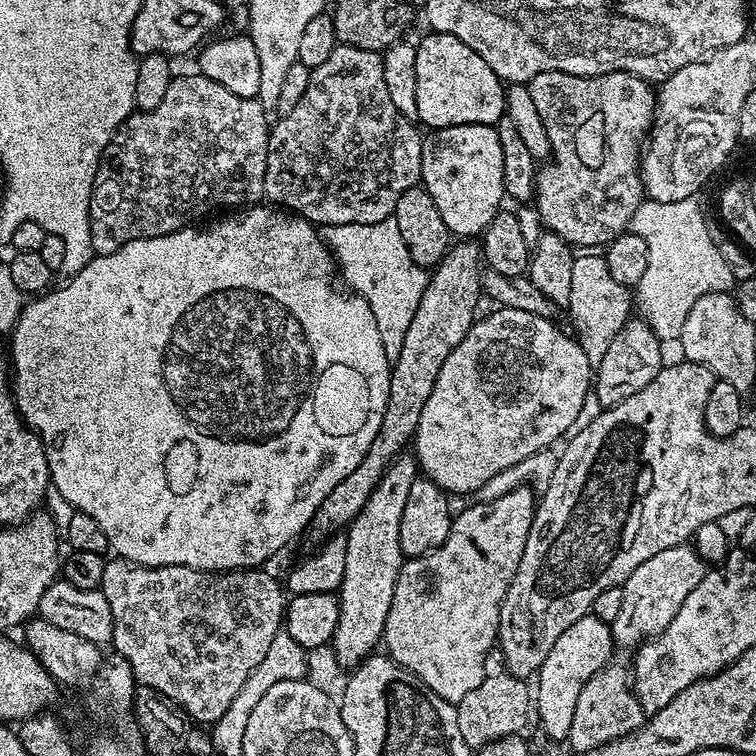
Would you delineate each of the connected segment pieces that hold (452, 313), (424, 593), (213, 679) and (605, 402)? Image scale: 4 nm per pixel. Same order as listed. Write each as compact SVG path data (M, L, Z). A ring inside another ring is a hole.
M456 242L449 247L440 263L431 269L422 302L418 302L418 310L414 310L414 319L410 321L410 330L406 330L406 338L402 341L402 351L390 364L390 390L386 410L382 414L382 426L374 442L370 442L366 458L362 458L362 462L358 462L358 466L354 466L354 470L350 470L350 474L334 486L334 490L330 490L322 506L318 506L310 525L310 532L314 535L327 538L347 529L366 504L366 498L374 492L374 486L378 486L382 474L405 451L404 443L415 437L418 418L422 418L422 406L426 406L426 398L430 398L430 390L434 390L442 362L450 358L450 350L454 350L454 346L458 346L458 342L462 342L472 329L474 306L481 296L481 268L481 245Z
M521 486L502 494L502 498L472 502L465 512L455 513L452 529L442 546L427 556L408 558L401 563L394 598L390 602L390 614L386 614L383 647L388 647L386 652L393 662L412 672L449 704L459 704L470 690L478 690L484 681L488 651L491 648L493 651L498 640L500 607L518 570L520 555L536 513L538 500L531 491L531 487Z
M112 558L102 570L99 591L103 592L106 602L110 604L110 614L114 620L111 647L116 648L120 655L117 657L127 663L131 679L136 679L137 685L154 689L177 709L184 708L185 717L193 716L205 726L215 724L218 718L222 718L230 702L234 702L234 694L242 690L242 682L250 678L254 666L262 662L270 642L274 642L274 634L282 630L286 592L281 581L279 584L270 573L264 572L268 570L260 568L229 570L226 572L226 582L218 580L218 572L216 578L202 578L200 571L196 590L158 590L158 594L182 596L144 596L144 590L130 590L130 565L131 560Z
M631 318L627 321L614 336L594 374L594 393L604 408L625 401L657 377L664 367L661 347L663 347L662 342L649 323L641 318Z

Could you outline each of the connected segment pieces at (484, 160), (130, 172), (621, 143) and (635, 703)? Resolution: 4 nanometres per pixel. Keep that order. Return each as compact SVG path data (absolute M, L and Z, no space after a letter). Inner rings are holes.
M459 124L429 131L420 145L420 178L442 214L442 220L456 238L476 238L505 199L502 186L502 145L490 124Z
M193 74L177 75L170 90L152 112L133 111L124 119L100 156L90 198L90 242L95 255L105 256L126 242L165 236L189 227L199 218L199 208L215 204L256 206L265 199L264 175L268 157L269 113L259 99L238 98L226 86Z
M543 72L528 81L527 86L552 147L550 159L536 173L534 207L541 225L580 250L611 244L629 227L632 215L646 196L640 180L640 157L656 114L657 93L653 85L629 72L607 72L601 76Z
M612 662L601 668L599 672L595 672L582 686L578 694L578 702L574 702L574 714L566 744L580 754L587 754L591 748L597 748L606 742L614 742L635 728L639 728L645 719L646 709L641 697L637 693L635 696L631 686L628 685L627 670L619 668L615 662Z

